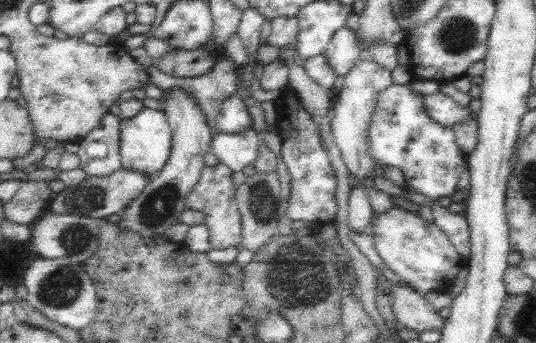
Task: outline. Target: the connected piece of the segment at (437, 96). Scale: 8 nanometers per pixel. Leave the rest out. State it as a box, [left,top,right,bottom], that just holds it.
[424,92,476,128]

